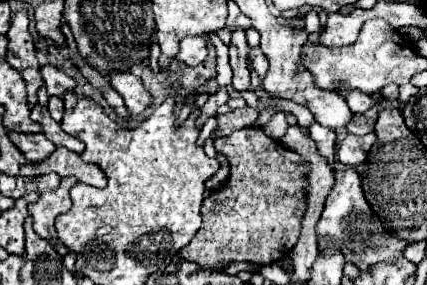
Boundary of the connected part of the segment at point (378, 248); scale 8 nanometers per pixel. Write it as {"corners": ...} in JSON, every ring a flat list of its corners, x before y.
{"corners":[[351,167,335,171,335,185,327,195,323,215,317,223,317,235,325,233,331,235,335,243,339,243,345,259,355,263,357,267,371,267,371,263,379,263,383,259,395,259,395,255,399,255,407,247,407,243,399,243,399,239,387,235,383,223,379,223,379,217,371,211,369,203,365,201,359,175]]}

